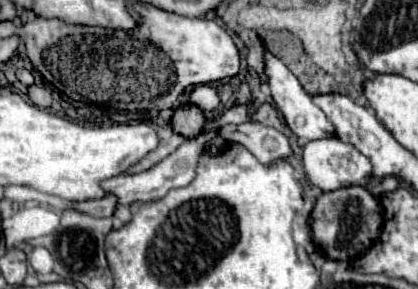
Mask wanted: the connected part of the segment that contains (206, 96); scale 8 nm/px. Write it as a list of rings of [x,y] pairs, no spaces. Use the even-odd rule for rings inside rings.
[[[208,84],[194,86],[188,100],[190,100],[190,104],[196,104],[200,110],[216,110],[220,104],[220,96],[218,96],[216,88],[212,88]]]

